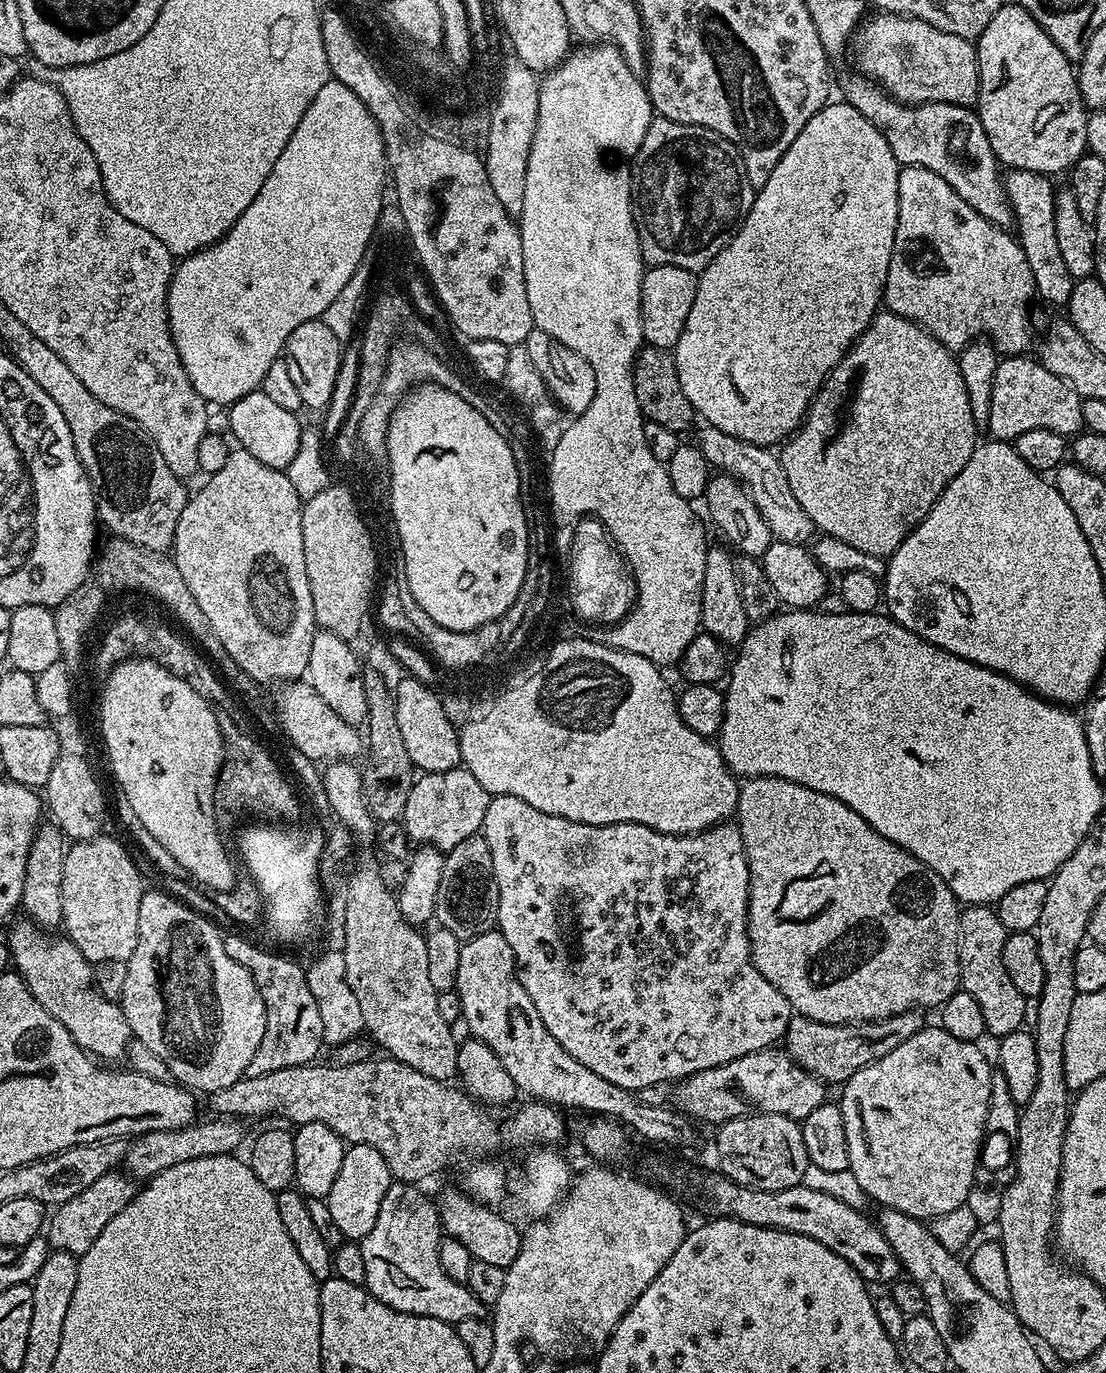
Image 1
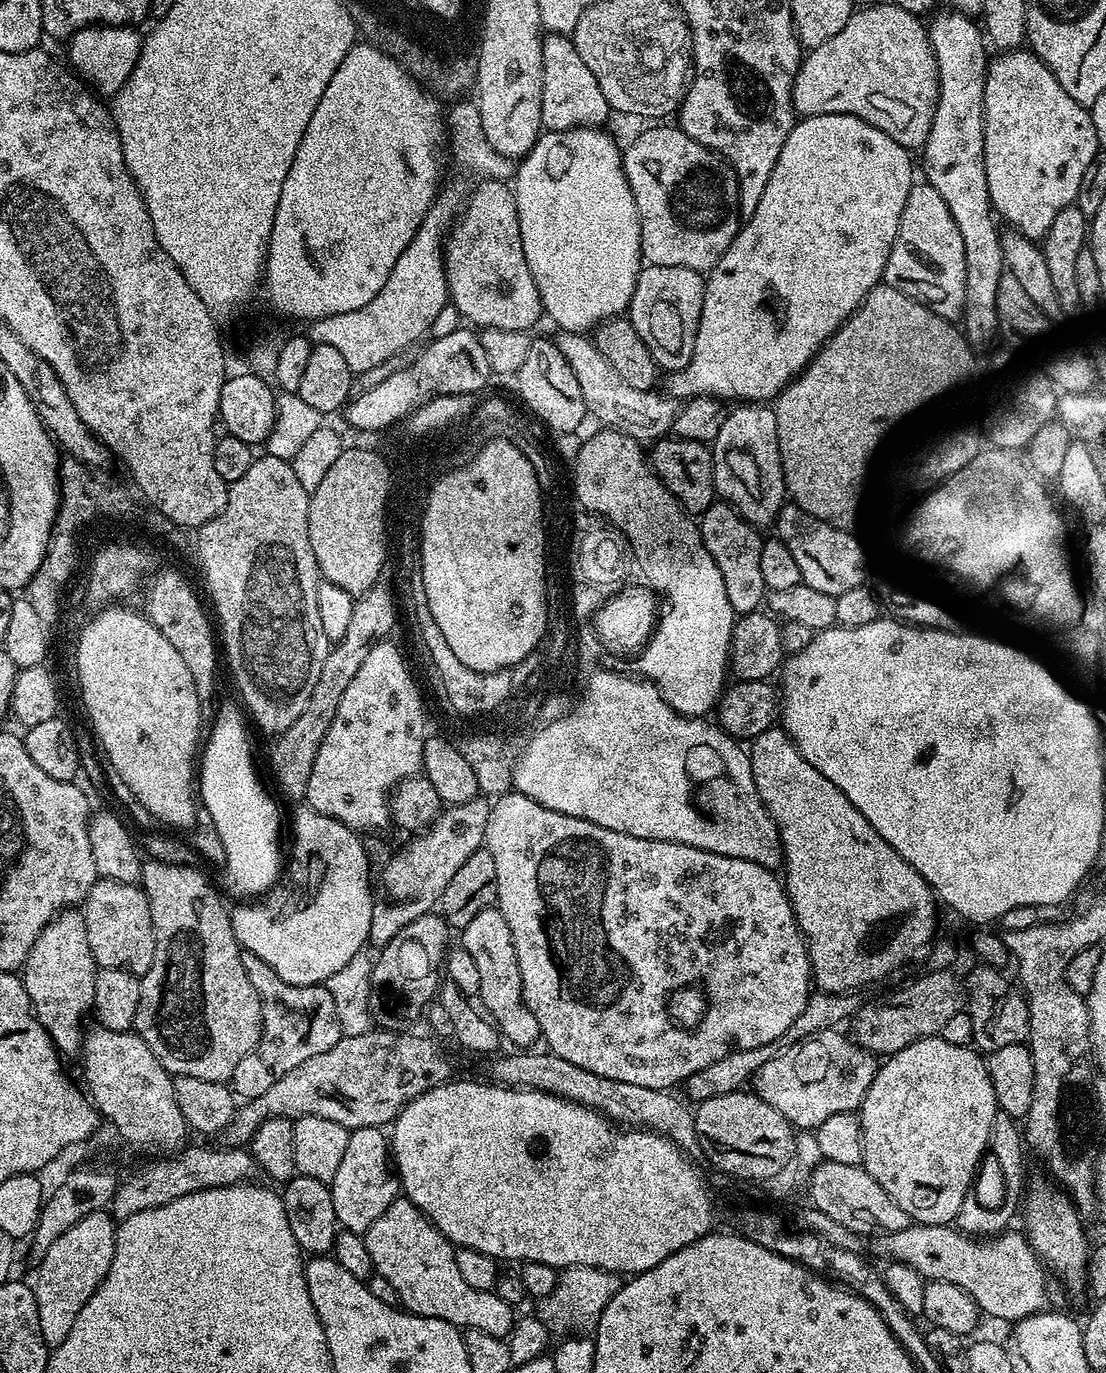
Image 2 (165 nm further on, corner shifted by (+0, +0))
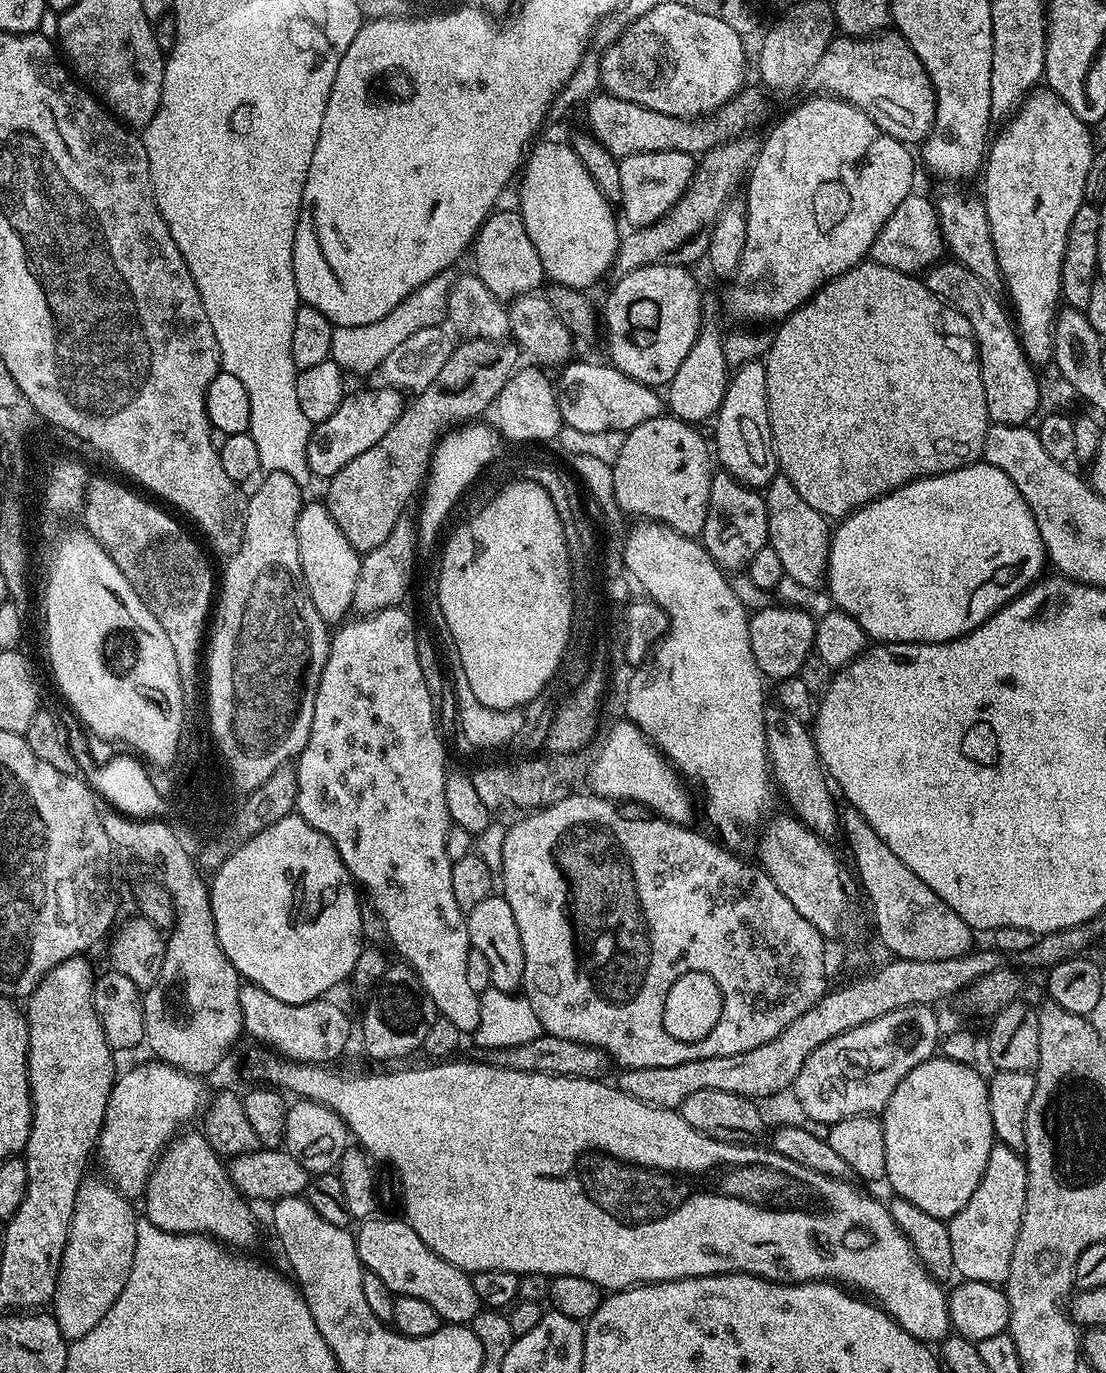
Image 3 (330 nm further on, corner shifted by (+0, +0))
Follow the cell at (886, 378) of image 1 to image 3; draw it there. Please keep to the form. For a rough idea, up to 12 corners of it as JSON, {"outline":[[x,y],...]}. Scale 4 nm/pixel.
{"outline":[[858,263],[762,360],[779,471],[826,518],[975,464],[976,338]]}

